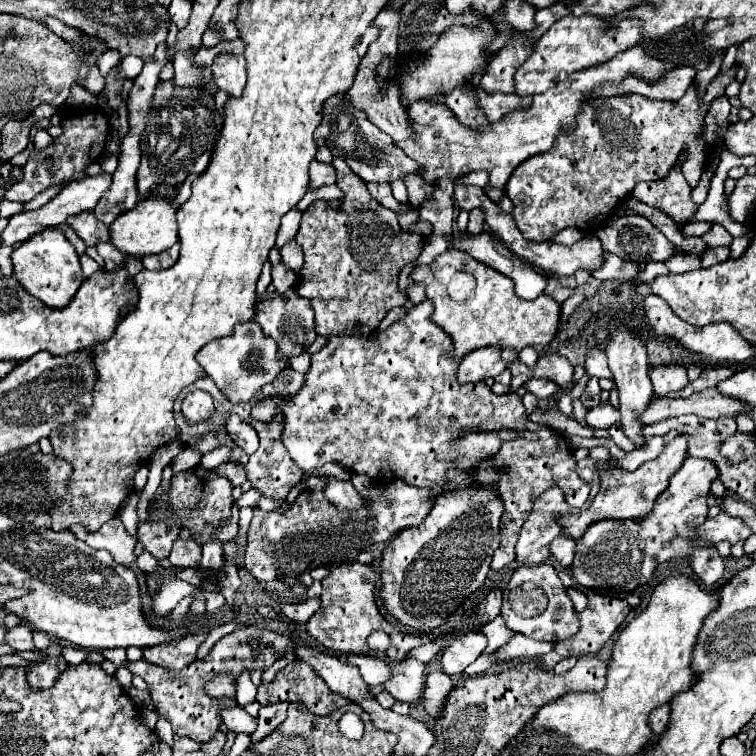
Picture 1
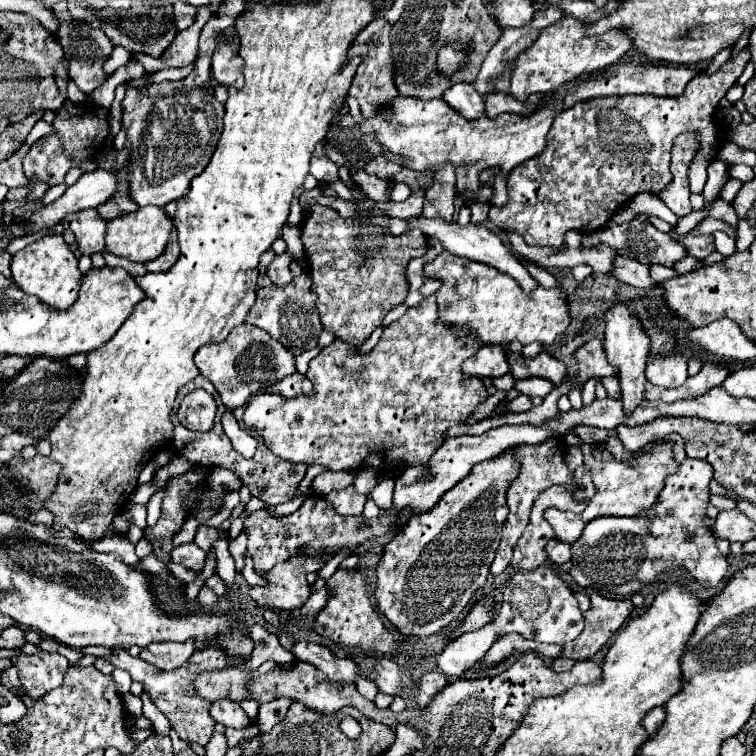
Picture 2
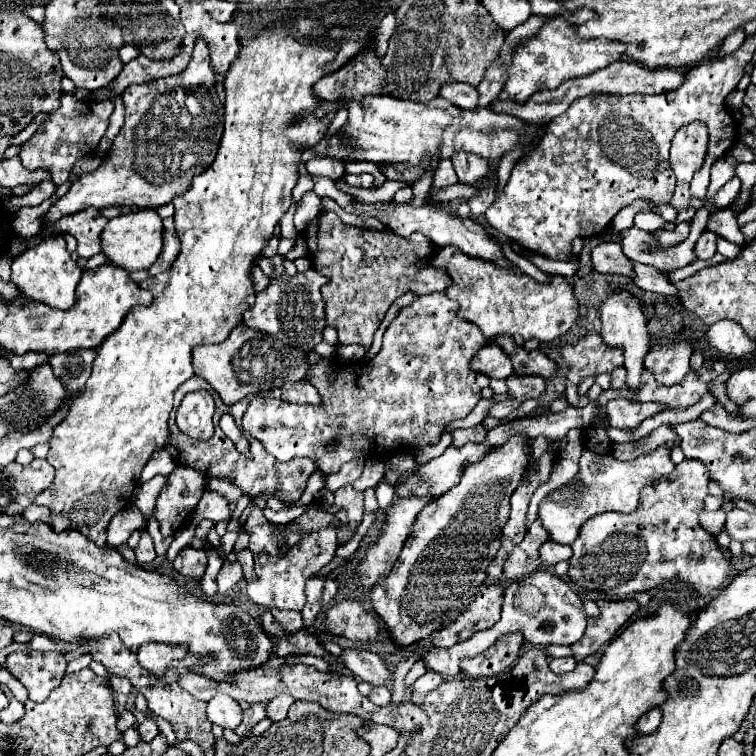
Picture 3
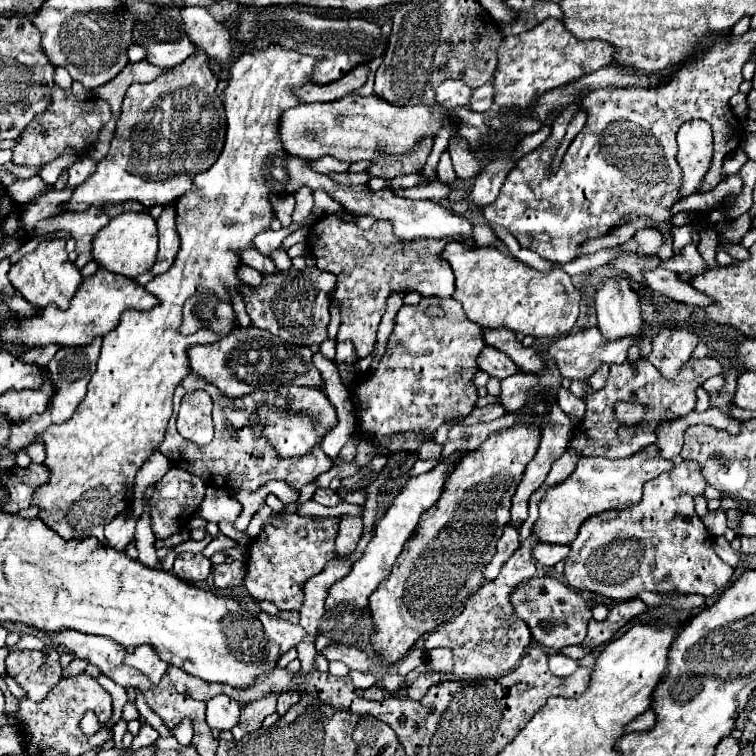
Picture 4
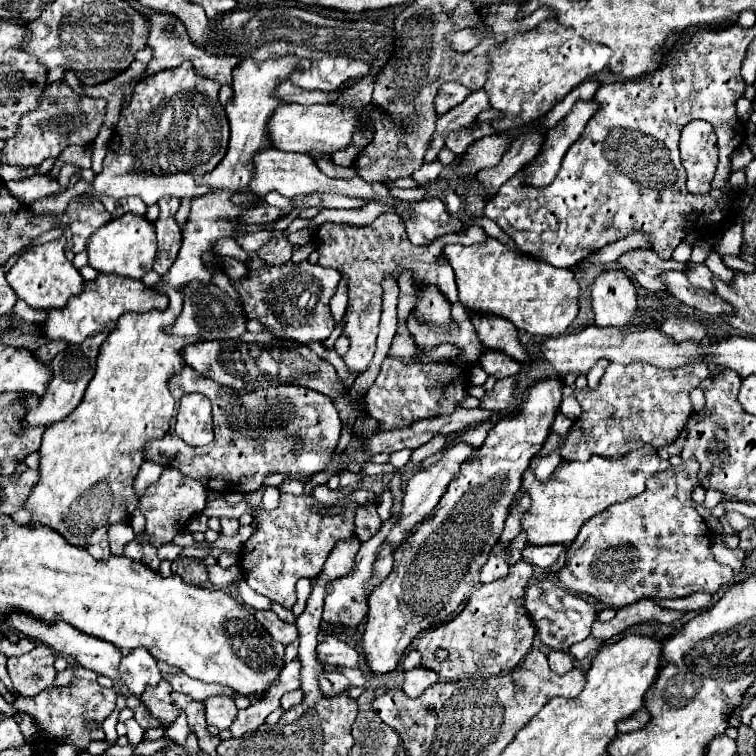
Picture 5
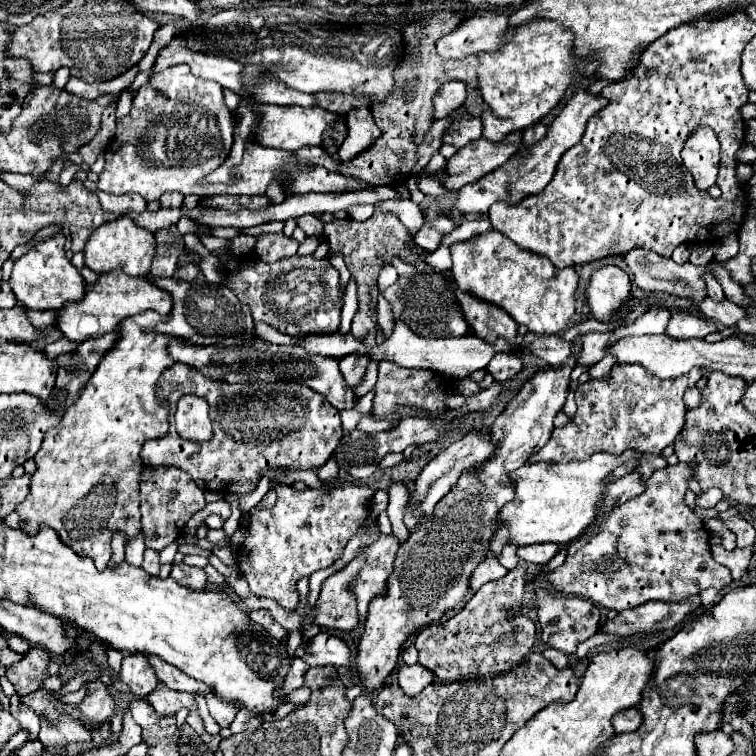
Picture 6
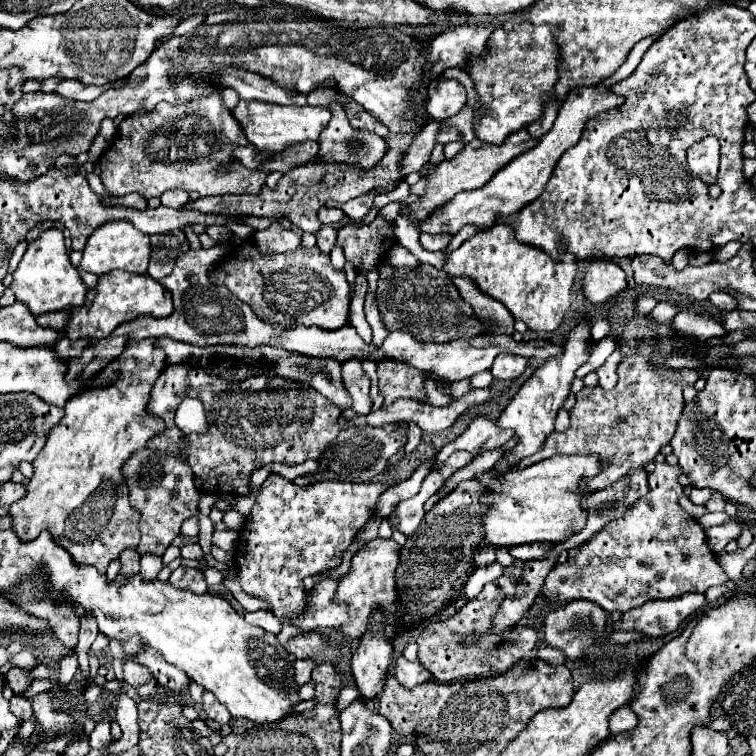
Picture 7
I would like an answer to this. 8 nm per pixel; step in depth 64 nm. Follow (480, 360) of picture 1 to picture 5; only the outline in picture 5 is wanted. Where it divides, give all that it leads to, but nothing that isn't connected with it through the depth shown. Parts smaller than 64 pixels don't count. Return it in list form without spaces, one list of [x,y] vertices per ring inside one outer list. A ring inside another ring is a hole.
[[[488,350],[484,356],[482,356],[482,362],[480,366],[486,370],[486,374],[494,376],[494,378],[508,378],[508,376],[514,376],[520,372],[520,364],[516,360],[512,360],[510,356],[506,356],[504,352],[500,350]]]

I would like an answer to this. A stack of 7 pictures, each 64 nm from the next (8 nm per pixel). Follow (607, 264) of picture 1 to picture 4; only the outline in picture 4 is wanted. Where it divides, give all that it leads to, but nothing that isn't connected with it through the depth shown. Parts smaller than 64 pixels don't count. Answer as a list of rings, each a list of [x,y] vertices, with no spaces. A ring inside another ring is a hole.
[[[656,268],[652,272],[644,272],[646,278],[646,286],[666,294],[668,298],[676,300],[676,302],[684,302],[690,306],[698,306],[698,308],[706,308],[708,304],[712,304],[712,300],[708,300],[708,296],[704,296],[704,292],[692,288],[690,282],[680,280],[680,276],[672,270],[666,268]]]

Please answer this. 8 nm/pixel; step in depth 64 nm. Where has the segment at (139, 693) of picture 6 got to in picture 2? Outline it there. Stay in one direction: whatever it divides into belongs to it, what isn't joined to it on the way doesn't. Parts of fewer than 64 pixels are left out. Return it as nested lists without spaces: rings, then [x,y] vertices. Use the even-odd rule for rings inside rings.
[[[160,642],[140,650],[140,658],[158,670],[174,670],[182,666],[194,652],[194,642]]]

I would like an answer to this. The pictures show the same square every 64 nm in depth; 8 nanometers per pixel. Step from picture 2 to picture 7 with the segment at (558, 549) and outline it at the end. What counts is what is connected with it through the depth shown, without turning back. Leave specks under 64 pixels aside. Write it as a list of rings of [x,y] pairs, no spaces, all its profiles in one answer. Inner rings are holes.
[[[524,544],[524,546],[516,546],[516,548],[510,548],[510,554],[516,558],[516,560],[534,560],[534,558],[542,558],[548,550],[552,548],[552,544]]]

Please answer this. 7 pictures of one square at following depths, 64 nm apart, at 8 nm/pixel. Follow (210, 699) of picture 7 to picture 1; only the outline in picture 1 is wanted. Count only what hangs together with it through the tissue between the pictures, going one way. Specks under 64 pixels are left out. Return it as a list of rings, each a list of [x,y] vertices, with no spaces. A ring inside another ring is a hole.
[[[232,706],[232,708],[224,708],[220,710],[220,718],[226,724],[228,730],[232,732],[244,732],[244,734],[252,734],[258,726],[258,720],[252,718],[244,708],[240,706]]]

